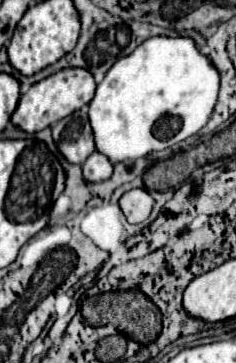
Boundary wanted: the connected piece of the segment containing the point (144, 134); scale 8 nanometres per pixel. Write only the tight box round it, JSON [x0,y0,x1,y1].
[89,38,219,164]

